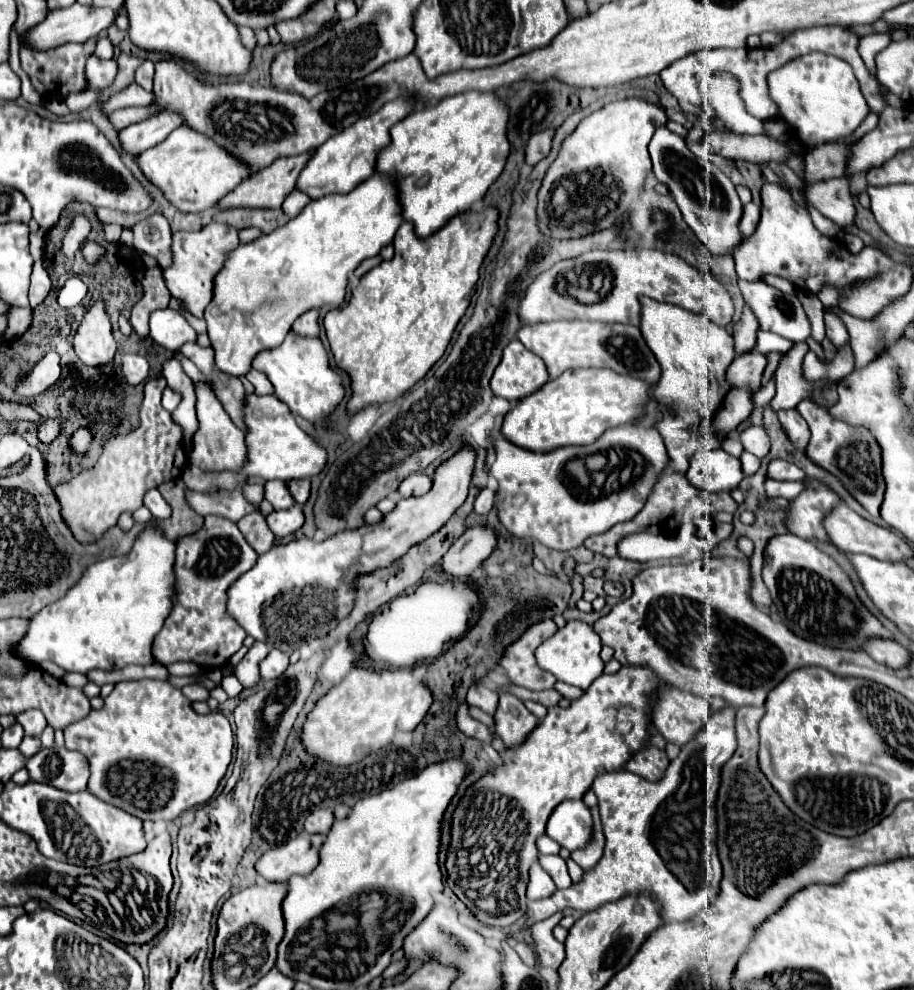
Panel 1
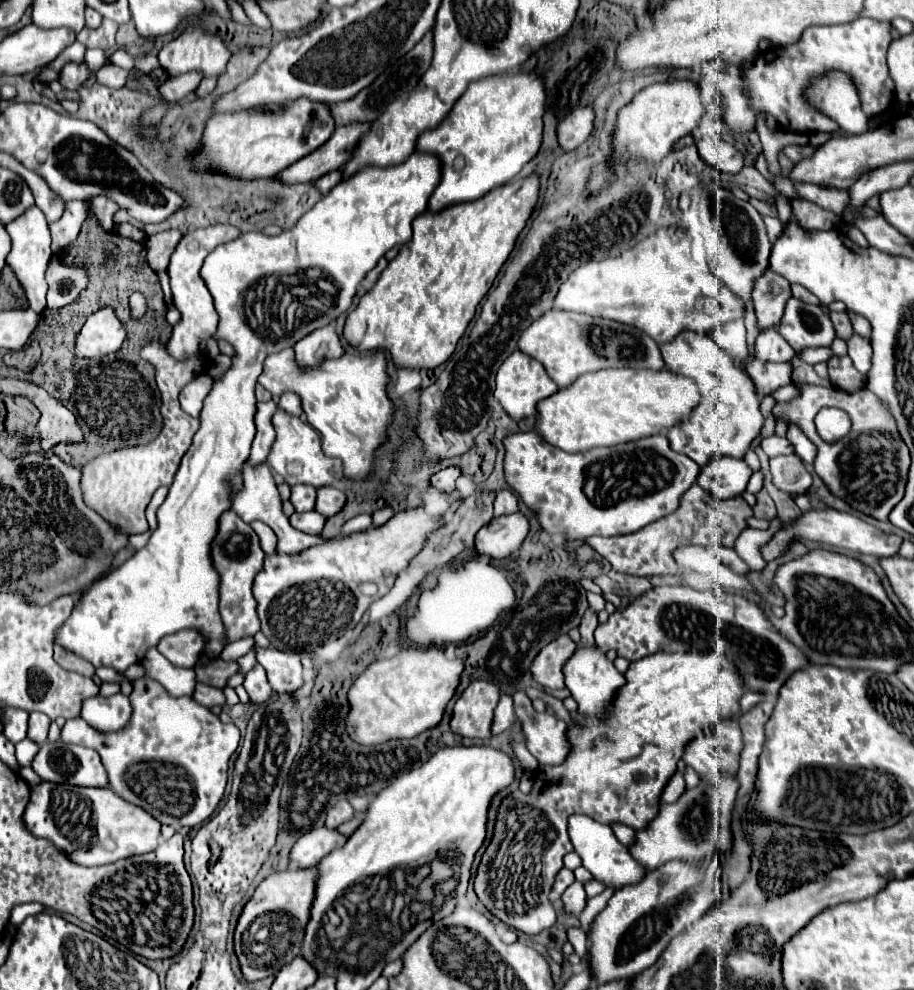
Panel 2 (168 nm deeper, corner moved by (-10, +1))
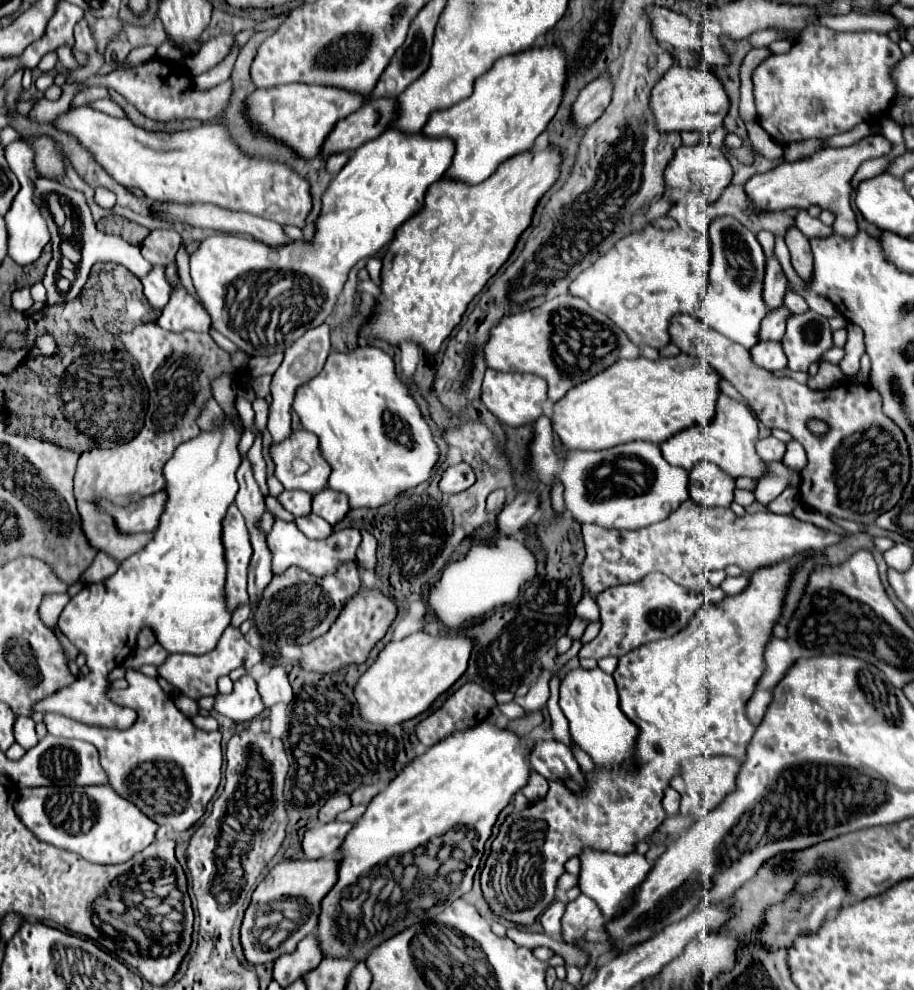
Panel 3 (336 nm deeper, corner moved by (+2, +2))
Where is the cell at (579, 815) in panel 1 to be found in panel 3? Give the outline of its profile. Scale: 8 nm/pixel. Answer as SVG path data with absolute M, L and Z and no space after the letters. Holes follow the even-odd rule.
M584 851L580 855L582 873L580 873L580 889L584 895L594 899L604 915L606 921L612 921L620 917L632 903L636 887L646 879L650 865L644 855L630 853L630 855L614 855L614 853L602 853L602 851Z

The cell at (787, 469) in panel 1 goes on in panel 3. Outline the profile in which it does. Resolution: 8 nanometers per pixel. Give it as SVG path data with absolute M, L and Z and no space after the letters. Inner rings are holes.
M768 463L768 477L758 481L754 497L760 505L768 507L768 503L772 503L786 487L798 483L800 483L800 475L796 471L790 471L782 463Z

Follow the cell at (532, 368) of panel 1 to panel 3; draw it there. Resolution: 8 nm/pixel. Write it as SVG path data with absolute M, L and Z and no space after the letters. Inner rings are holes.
M486 371L484 383L482 383L482 401L488 407L488 411L504 425L520 427L526 423L534 423L544 413L544 401L548 393L548 385L542 377L532 373L498 373L498 371Z

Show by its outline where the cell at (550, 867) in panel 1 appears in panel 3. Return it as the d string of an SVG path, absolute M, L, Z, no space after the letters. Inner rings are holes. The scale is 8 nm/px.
M556 901L556 903L552 903L552 905L544 911L540 923L542 923L542 929L544 929L546 935L550 935L550 937L558 937L558 935L560 935L560 923L562 923L564 907L566 907L564 903Z

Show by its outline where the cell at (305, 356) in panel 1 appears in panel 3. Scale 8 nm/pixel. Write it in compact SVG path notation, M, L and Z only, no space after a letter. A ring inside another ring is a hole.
M366 345L350 353L330 353L324 369L297 389L292 408L298 413L304 429L318 435L320 451L332 465L328 487L346 493L352 509L378 509L404 491L428 481L436 467L440 447L434 441L432 429L408 385L396 375L392 357L376 347Z

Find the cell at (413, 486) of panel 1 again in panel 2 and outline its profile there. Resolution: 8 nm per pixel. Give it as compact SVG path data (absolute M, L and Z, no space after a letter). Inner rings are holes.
M444 468L440 472L436 472L432 478L430 478L430 486L450 494L454 490L454 484L456 484L456 478L460 476L460 470L458 468Z

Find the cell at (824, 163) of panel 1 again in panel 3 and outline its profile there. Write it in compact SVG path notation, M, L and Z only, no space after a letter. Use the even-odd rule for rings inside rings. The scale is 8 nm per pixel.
M792 227L786 233L786 245L790 249L790 259L792 259L792 267L794 271L804 279L810 281L812 277L812 251L810 251L810 243L808 237L804 237L800 233L800 229Z

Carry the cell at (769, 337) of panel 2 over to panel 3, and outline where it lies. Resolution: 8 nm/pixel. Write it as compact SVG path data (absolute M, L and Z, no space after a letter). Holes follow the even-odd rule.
M784 305L778 307L778 309L772 309L764 321L762 321L762 327L760 327L760 341L780 341L784 337L784 331L786 331L786 321L788 321L788 315L792 315Z

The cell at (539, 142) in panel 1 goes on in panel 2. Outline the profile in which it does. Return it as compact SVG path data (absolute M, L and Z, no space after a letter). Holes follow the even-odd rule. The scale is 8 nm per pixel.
M590 106L574 110L572 116L564 118L558 124L558 130L556 130L558 146L562 150L574 150L576 146L580 146L592 130L592 120L594 120L594 112Z

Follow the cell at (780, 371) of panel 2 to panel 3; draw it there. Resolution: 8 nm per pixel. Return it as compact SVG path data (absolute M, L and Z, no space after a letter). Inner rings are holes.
M762 341L750 353L752 353L754 363L764 367L764 369L768 369L768 371L782 371L782 369L786 369L786 355L784 355L780 343Z

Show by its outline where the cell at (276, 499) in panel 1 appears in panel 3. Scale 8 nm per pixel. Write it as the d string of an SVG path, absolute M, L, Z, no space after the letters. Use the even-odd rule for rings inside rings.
M282 491L278 497L280 505L290 511L294 517L302 517L302 515L308 515L312 509L310 509L310 503L312 503L312 495L306 493L306 491Z

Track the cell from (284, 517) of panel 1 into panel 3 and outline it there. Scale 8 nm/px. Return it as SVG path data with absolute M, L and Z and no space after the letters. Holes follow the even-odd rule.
M310 513L306 517L298 517L296 519L296 527L308 537L308 539L326 539L328 535L332 535L332 525L326 523L322 517Z

